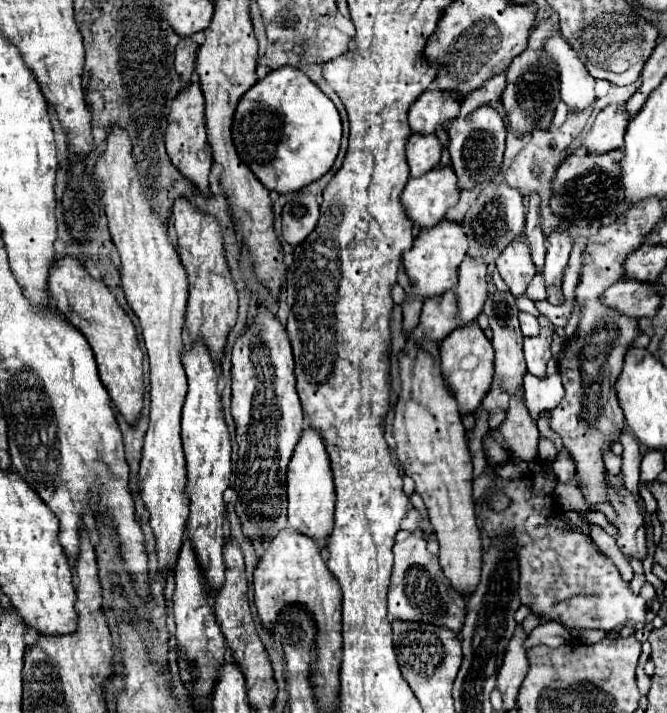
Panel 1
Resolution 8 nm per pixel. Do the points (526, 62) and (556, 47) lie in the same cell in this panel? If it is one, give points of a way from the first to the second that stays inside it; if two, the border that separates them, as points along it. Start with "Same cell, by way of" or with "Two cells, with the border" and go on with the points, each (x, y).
Two cells, with the border (559, 31), (554, 32), (546, 40), (544, 50), (546, 54), (550, 55), (550, 58), (557, 66), (561, 101)

